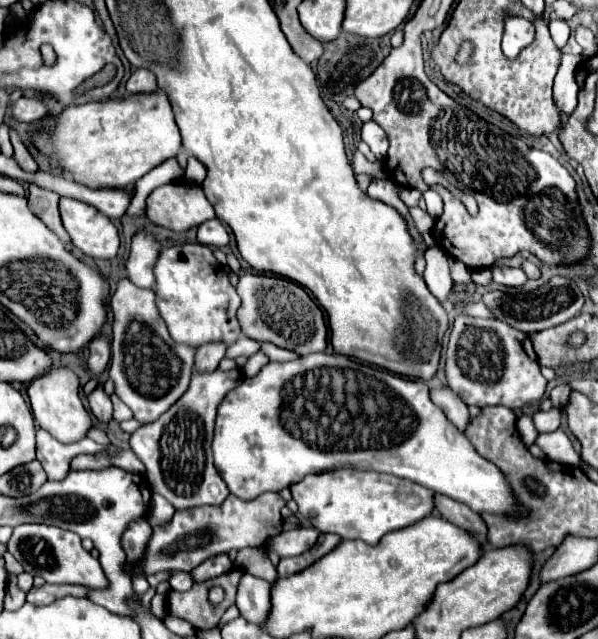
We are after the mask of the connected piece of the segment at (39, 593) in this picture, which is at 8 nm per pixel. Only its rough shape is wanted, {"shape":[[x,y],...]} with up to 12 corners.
{"shape":[[45,584],[27,592],[35,606],[51,604],[65,596],[87,598],[87,586]]}

